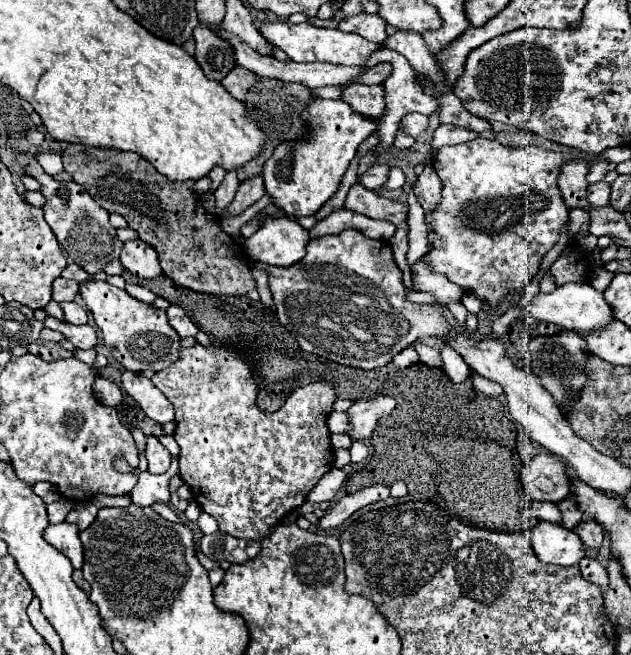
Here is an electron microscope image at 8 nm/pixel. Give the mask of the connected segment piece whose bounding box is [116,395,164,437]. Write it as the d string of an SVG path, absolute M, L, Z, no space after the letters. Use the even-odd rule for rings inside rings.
M124 395L124 401L116 407L120 421L128 427L128 429L140 429L144 435L164 435L164 427L160 423L152 423L152 419L148 419L140 407L134 403L132 397Z

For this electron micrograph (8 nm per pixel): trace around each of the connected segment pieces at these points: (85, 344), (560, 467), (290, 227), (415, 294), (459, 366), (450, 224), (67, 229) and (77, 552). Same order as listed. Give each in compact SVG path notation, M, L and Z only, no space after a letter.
M46 317L44 325L48 329L60 331L76 349L92 349L96 345L96 333L90 325L84 327L76 327L76 325L68 325L66 321L58 321L54 317Z
M544 453L536 455L520 471L520 481L524 491L534 501L552 501L558 503L568 497L568 473L560 457Z
M264 217L260 229L244 239L244 249L252 261L288 267L306 255L310 235L290 217Z
M406 289L406 296L410 302L418 303L418 304L436 304L436 299L430 293L418 292L418 291L410 291L410 289Z
M442 343L440 357L442 357L442 367L444 367L444 371L448 371L454 381L460 381L462 377L466 377L466 375L470 373L470 369L468 369L466 363L464 363L464 357L456 355L456 351L450 347L450 343Z
M474 139L468 143L460 143L460 145L452 145L452 147L442 147L436 157L434 157L434 167L440 169L440 179L442 179L442 199L436 205L436 209L426 213L426 227L428 227L428 253L424 255L424 263L430 271L434 273L442 273L446 275L452 283L456 283L458 287L462 287L466 293L476 295L480 301L498 307L508 293L518 293L524 289L524 285L530 281L530 277L538 271L538 265L542 261L542 257L554 247L554 243L558 241L560 235L560 227L566 223L564 221L564 199L560 195L560 189L556 185L556 177L560 173L560 165L562 161L568 159L580 159L568 153L556 153L556 151L546 151L540 147L504 147L498 141L488 141L488 139Z
M20 155L18 163L24 167L24 171L32 177L36 177L42 183L42 193L46 195L46 205L44 205L44 219L48 221L48 225L52 227L52 231L56 231L56 237L62 245L62 249L66 249L68 257L80 265L86 273L96 275L102 273L104 267L112 261L112 259L120 259L122 253L122 243L116 235L116 229L110 225L110 213L104 211L100 205L94 203L94 199L74 181L66 181L60 183L54 177L50 177L48 173L44 173L44 169L40 167L40 163L32 157Z
M58 523L58 525L50 525L48 531L44 531L44 539L48 539L48 543L52 547L56 547L60 553L64 553L74 569L82 567L82 543L78 539L78 527L70 525L70 523Z

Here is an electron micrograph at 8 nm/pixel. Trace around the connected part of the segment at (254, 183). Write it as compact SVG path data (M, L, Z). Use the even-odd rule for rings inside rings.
M254 175L254 177L240 183L240 187L236 191L236 197L234 197L234 201L230 203L228 209L232 211L232 215L240 215L246 207L256 203L264 193L266 193L266 189L264 189L262 175Z

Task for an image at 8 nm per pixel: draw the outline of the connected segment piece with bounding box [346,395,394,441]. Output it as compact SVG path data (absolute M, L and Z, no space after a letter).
M376 395L368 401L356 401L348 409L348 421L350 421L352 429L346 435L352 437L354 441L368 439L378 423L378 419L388 415L392 409L394 409L394 399L384 397L384 395Z

